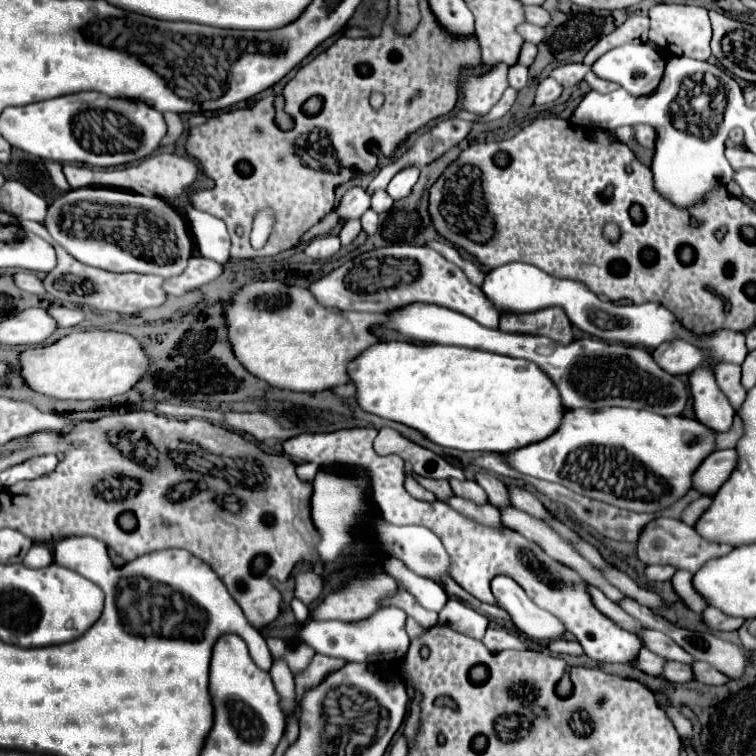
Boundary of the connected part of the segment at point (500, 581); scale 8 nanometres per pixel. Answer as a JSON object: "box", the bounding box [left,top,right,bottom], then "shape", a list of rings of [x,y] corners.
{"box":[493,574,567,640],"shape":[[[505,574],[493,578],[493,596],[511,614],[515,626],[533,640],[555,640],[567,632],[557,616],[537,608],[523,588]]]}

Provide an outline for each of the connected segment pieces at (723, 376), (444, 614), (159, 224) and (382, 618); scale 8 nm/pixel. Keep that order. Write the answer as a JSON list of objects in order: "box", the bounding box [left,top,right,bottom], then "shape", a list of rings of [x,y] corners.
[{"box":[709,362,747,410],"shape":[[[711,362],[709,368],[713,370],[715,380],[719,388],[723,390],[723,394],[729,398],[731,406],[739,410],[747,396],[747,390],[741,384],[741,366],[729,364],[729,362]]]},{"box":[437,600,489,640],"shape":[[[449,600],[445,608],[439,612],[437,624],[447,625],[462,634],[481,640],[489,620],[473,608],[465,606],[463,602]]]},{"box":[45,190,193,278],"shape":[[[69,190],[49,206],[45,226],[73,258],[111,272],[139,272],[171,278],[185,270],[185,264],[193,252],[187,222],[167,200],[127,190]]]},{"box":[295,608,410,662],"shape":[[[383,608],[361,622],[307,622],[295,634],[295,644],[307,644],[316,653],[345,658],[347,662],[391,662],[409,650],[410,638],[405,632],[407,614],[401,608]]]}]

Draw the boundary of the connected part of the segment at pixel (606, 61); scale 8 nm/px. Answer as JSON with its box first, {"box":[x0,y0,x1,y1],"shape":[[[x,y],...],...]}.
{"box":[593,42,665,96],"shape":[[[631,42],[631,44],[617,46],[611,52],[603,54],[593,64],[593,72],[599,78],[617,82],[619,86],[623,86],[627,92],[635,96],[645,96],[645,94],[655,92],[655,88],[659,86],[663,78],[663,70],[665,70],[665,58],[659,54],[659,50],[655,50],[653,44],[643,44],[643,42]]]}

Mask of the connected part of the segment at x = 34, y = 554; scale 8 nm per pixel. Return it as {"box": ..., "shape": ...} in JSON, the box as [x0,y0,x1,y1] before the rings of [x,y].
{"box":[23,544,53,568],"shape":[[[33,544],[31,550],[27,552],[27,556],[23,558],[23,564],[29,568],[45,568],[53,562],[51,550],[47,544]]]}

